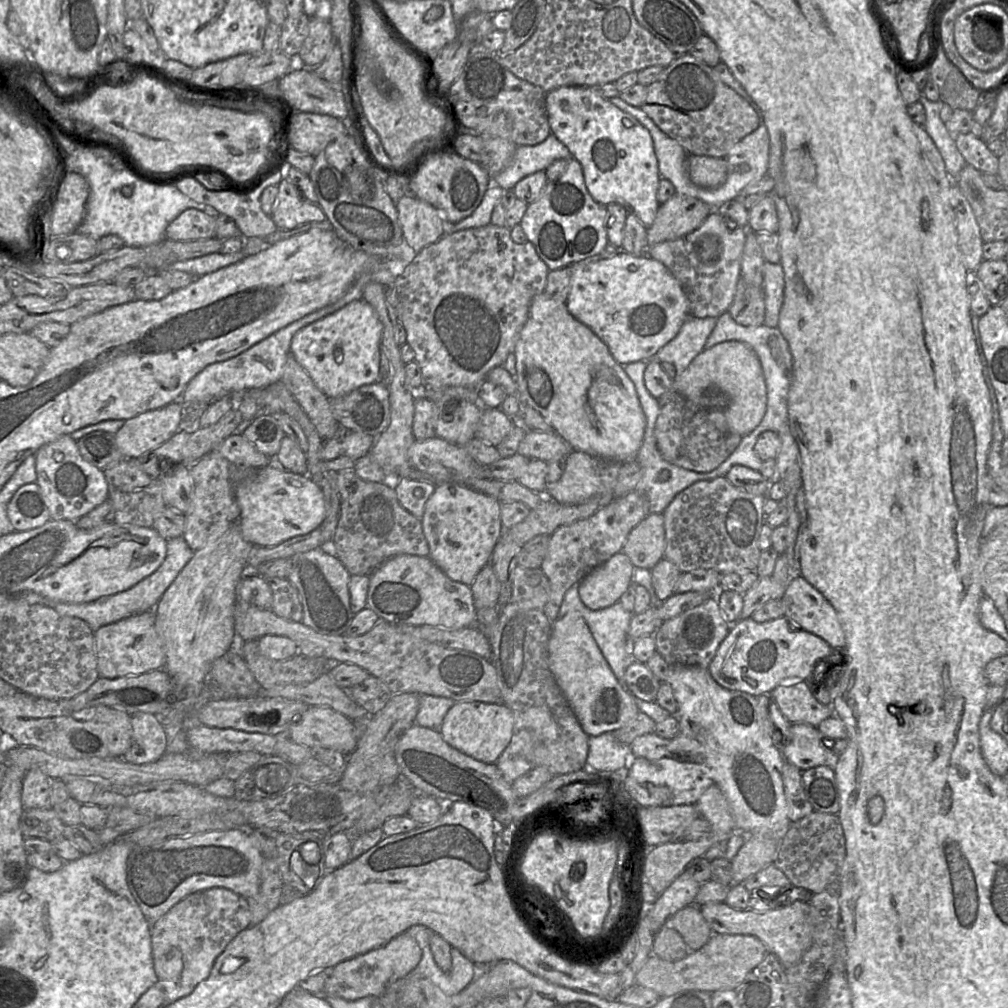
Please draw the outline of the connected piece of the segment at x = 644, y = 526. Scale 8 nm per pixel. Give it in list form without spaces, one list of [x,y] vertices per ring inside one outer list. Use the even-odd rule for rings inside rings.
[[[663,513],[649,514],[628,535],[622,552],[634,567],[651,570],[664,558],[666,548]]]

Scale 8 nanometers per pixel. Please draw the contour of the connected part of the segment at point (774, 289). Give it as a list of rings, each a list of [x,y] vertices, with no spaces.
[[[765,261],[762,267],[765,300],[764,325],[777,327],[784,300],[784,271],[780,263]]]

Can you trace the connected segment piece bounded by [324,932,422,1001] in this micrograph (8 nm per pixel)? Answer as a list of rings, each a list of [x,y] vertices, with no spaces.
[[[407,932],[401,933],[386,945],[365,954],[340,962],[331,968],[326,978],[324,995],[356,1001],[365,997],[379,997],[399,979],[405,978],[416,968],[422,957],[417,942]]]

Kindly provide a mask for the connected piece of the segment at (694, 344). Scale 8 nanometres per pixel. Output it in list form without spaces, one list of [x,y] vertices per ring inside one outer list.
[[[689,316],[682,325],[679,333],[663,346],[654,356],[659,362],[672,363],[676,368],[676,376],[680,377],[693,359],[705,349],[706,341],[717,323],[716,317],[696,318]]]

